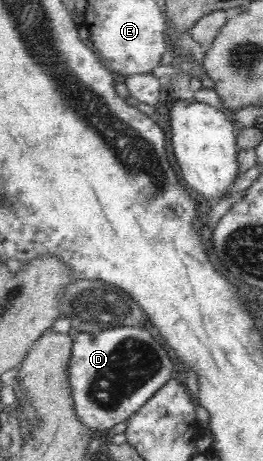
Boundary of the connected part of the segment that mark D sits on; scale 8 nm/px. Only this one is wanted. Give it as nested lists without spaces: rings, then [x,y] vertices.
[[[122,326],[98,333],[79,332],[73,340],[66,377],[74,403],[74,414],[78,415],[78,421],[82,422],[82,425],[92,429],[96,435],[104,435],[112,426],[128,420],[130,414],[134,414],[146,400],[152,398],[154,392],[173,377],[174,364],[168,357],[168,352],[154,337],[152,328]]]

